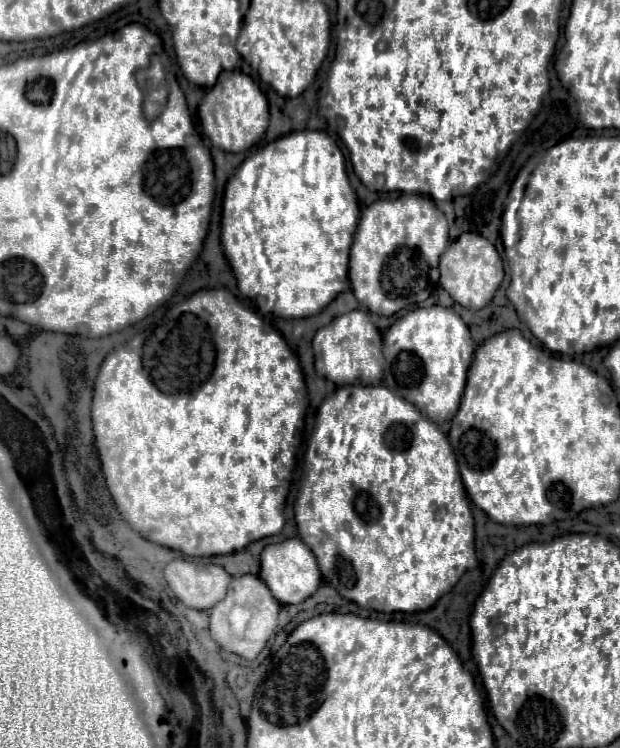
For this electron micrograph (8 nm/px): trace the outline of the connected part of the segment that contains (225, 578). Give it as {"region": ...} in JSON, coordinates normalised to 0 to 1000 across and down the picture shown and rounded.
{"region":[[[285,746],[266,757],[266,775],[285,802],[302,813],[337,816],[363,799],[373,770],[360,757],[315,754]]]}

